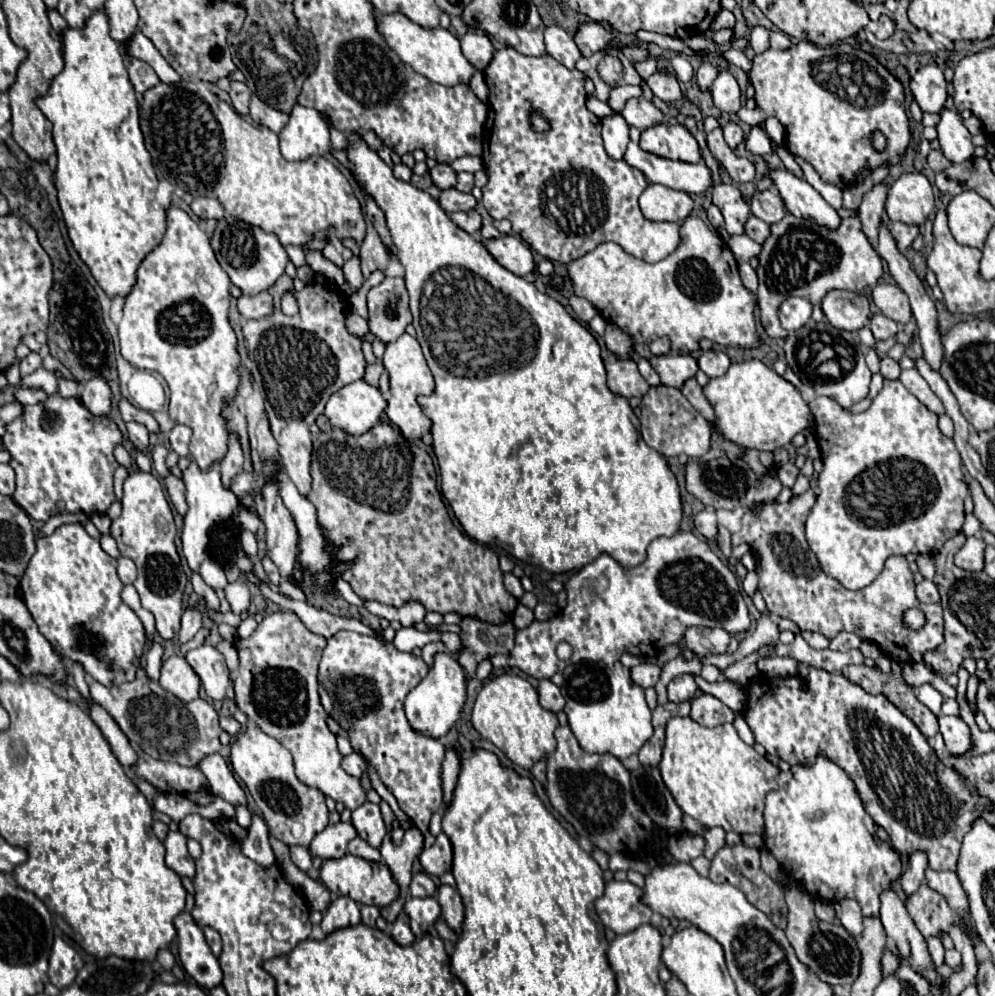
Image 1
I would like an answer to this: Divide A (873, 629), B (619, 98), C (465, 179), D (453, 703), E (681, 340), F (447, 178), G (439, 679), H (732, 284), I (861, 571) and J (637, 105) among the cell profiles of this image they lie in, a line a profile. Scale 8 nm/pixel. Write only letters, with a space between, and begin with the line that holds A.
A
B
C
D G
E H
F
I
J

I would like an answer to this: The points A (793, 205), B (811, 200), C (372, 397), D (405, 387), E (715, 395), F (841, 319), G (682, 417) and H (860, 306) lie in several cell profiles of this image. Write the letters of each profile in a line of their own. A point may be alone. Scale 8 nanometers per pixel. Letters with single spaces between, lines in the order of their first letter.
A B
C
D
E
F H
G

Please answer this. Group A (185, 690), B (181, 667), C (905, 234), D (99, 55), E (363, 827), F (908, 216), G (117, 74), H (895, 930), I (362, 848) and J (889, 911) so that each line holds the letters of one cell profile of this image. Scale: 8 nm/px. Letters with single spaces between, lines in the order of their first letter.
A B
C
D G
E
F
H J
I

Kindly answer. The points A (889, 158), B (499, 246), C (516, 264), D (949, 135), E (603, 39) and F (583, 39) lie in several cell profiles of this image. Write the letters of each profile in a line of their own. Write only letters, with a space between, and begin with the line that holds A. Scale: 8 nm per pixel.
A
B C
D
E F

